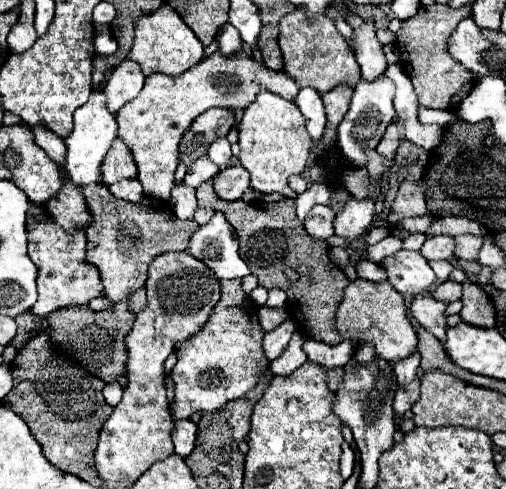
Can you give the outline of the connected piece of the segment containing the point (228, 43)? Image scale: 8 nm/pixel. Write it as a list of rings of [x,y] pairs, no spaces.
[[[225,24],[221,28],[221,32],[217,36],[217,42],[219,42],[219,50],[227,56],[243,50],[243,42],[239,40],[239,32],[235,32],[235,28],[231,28],[231,24]]]

